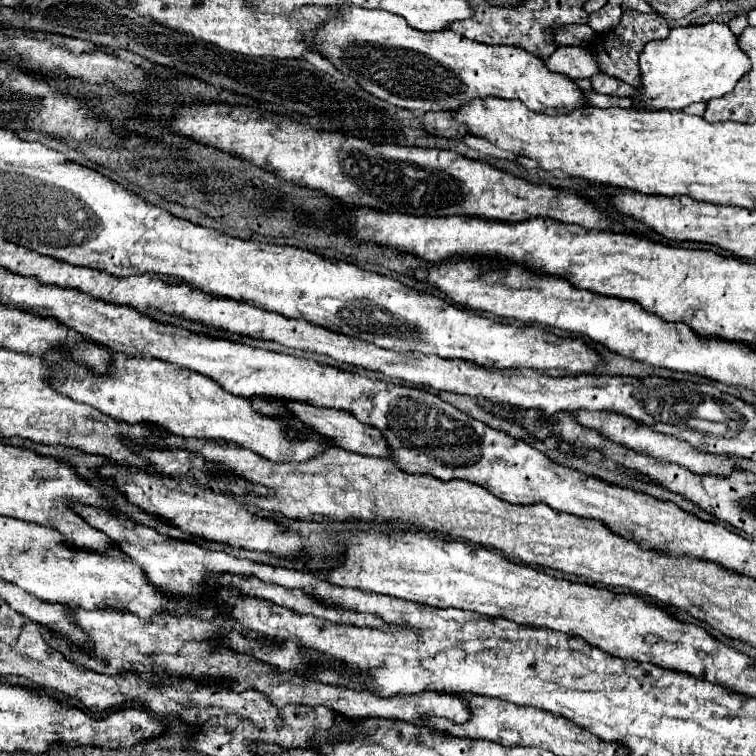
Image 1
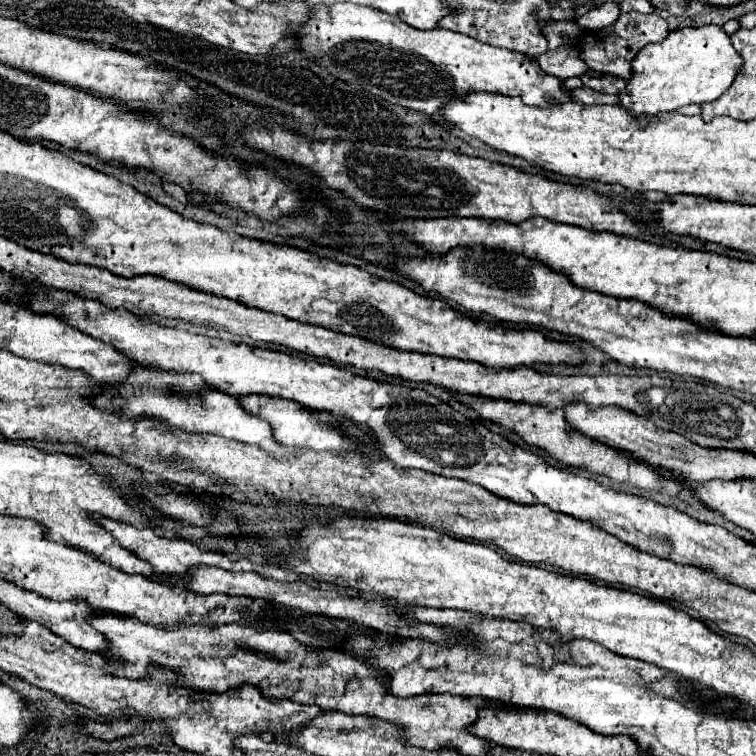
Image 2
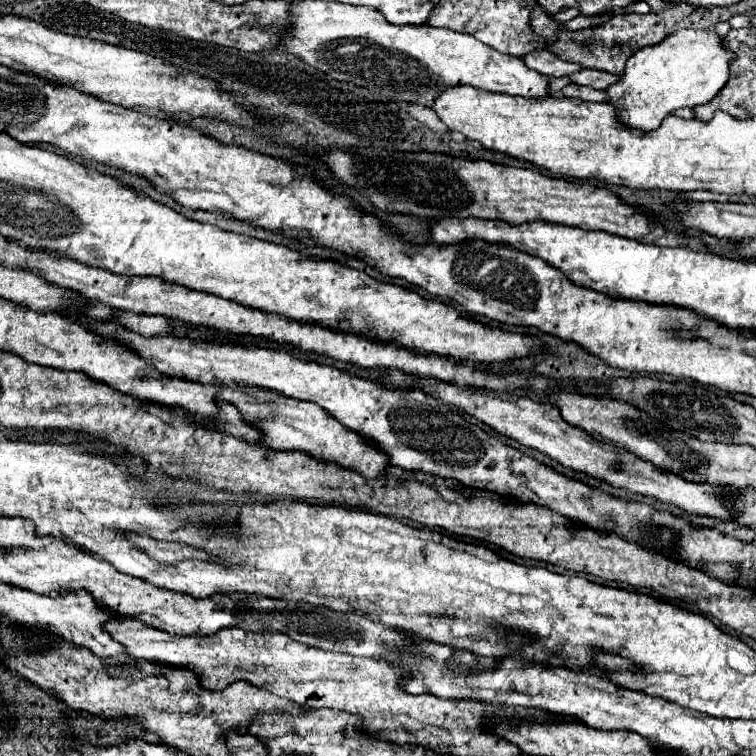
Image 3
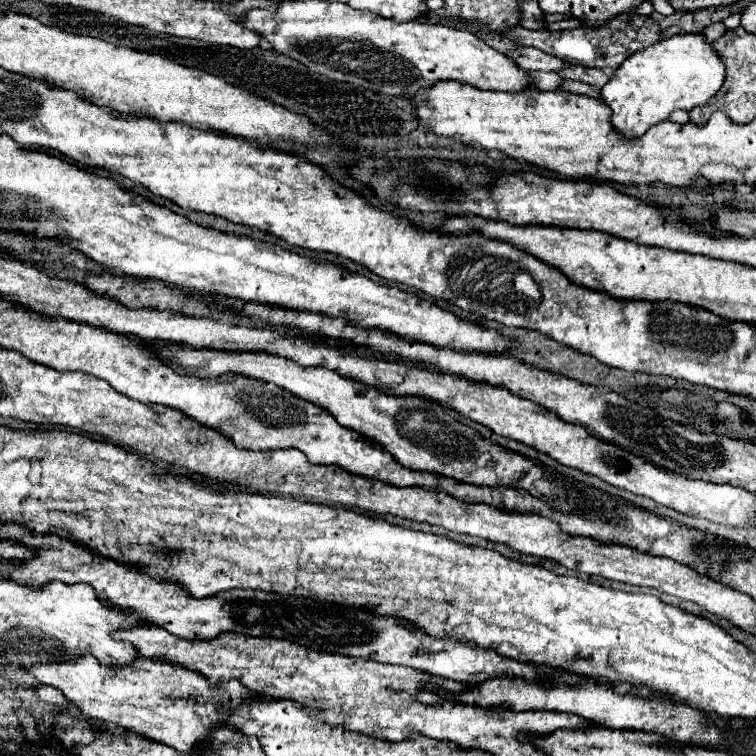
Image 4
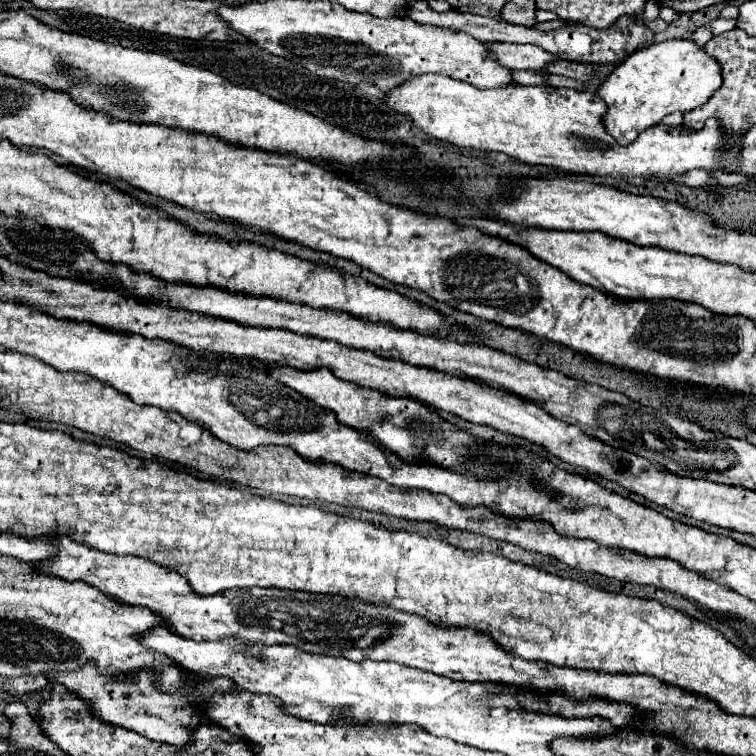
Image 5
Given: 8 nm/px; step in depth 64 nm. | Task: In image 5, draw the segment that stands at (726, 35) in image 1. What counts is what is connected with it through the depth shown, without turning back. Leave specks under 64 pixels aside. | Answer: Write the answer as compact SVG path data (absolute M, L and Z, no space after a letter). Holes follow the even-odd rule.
M666 40L660 44L650 44L646 48L636 50L630 54L624 62L620 62L614 72L600 84L598 96L606 102L608 112L604 116L604 128L616 138L618 144L626 146L638 138L638 134L650 126L656 126L666 114L672 112L690 112L702 102L708 100L722 84L720 66L714 58L710 58L706 52L702 52L700 46L696 46L692 40Z

